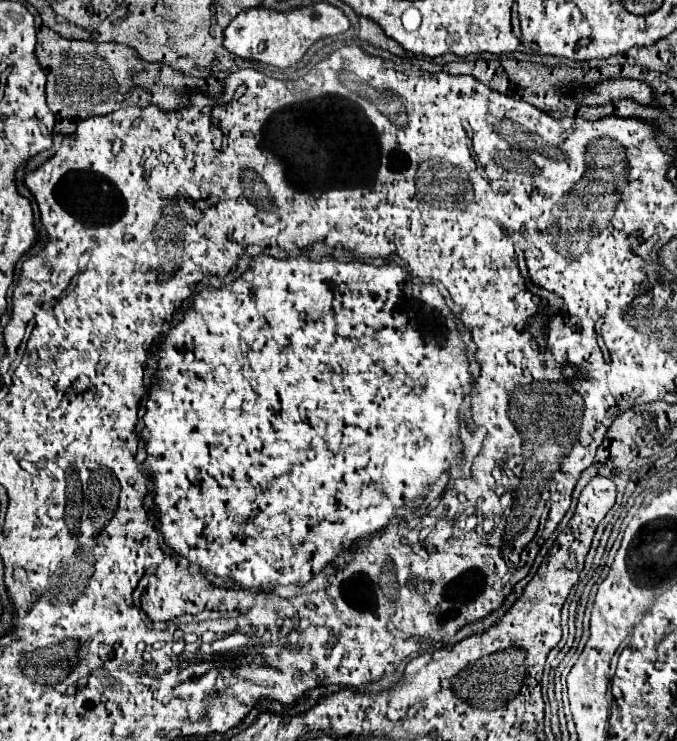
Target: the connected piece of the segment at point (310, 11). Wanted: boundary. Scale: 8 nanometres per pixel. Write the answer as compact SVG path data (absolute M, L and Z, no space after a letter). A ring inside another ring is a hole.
M317 3L315 7L301 7L287 13L255 7L241 11L235 19L229 21L229 25L223 29L223 37L225 37L223 47L241 59L253 59L287 69L299 63L315 41L339 35L347 29L349 29L349 19L345 17L345 13L329 3ZM261 43L265 45L263 51L259 49Z

